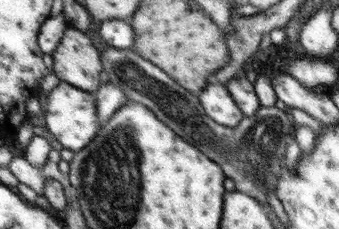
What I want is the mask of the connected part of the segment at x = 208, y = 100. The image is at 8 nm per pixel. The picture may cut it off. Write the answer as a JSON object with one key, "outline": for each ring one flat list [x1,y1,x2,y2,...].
{"outline":[[209,82,198,95,208,118,222,126,234,128,245,118,230,98,226,84]]}

